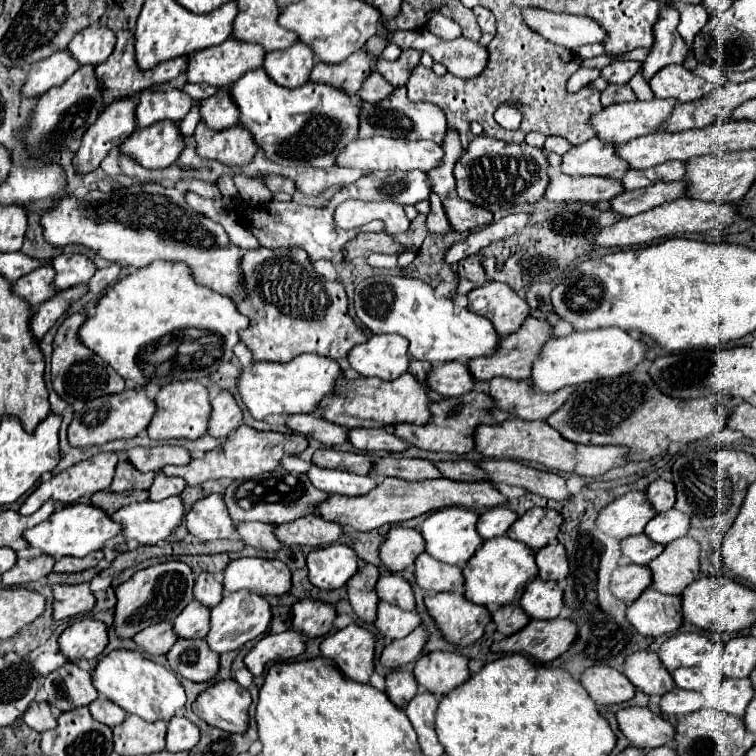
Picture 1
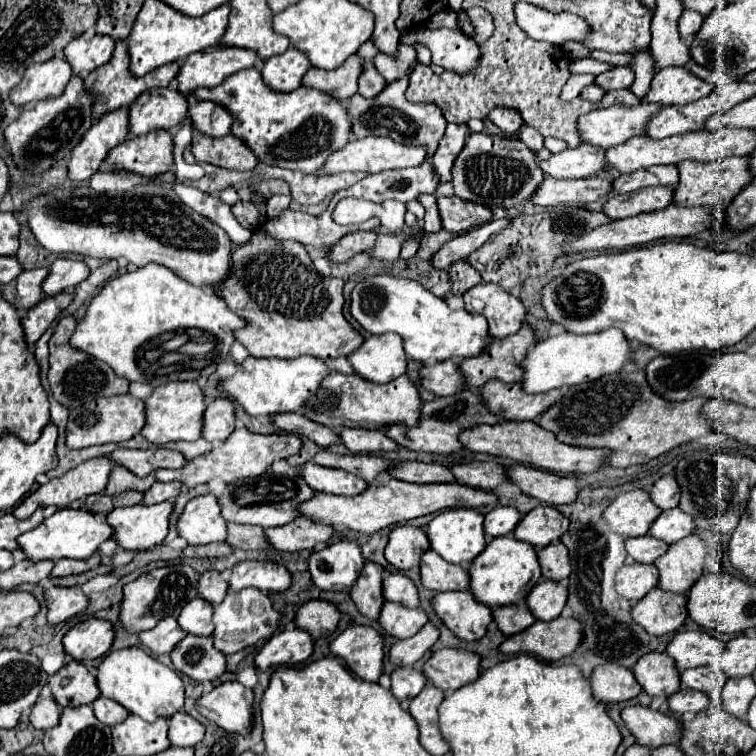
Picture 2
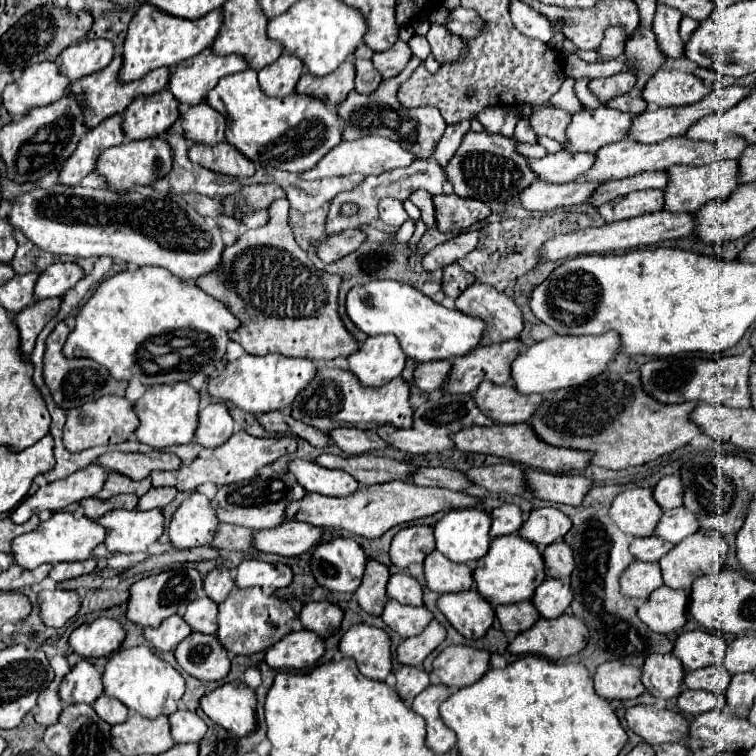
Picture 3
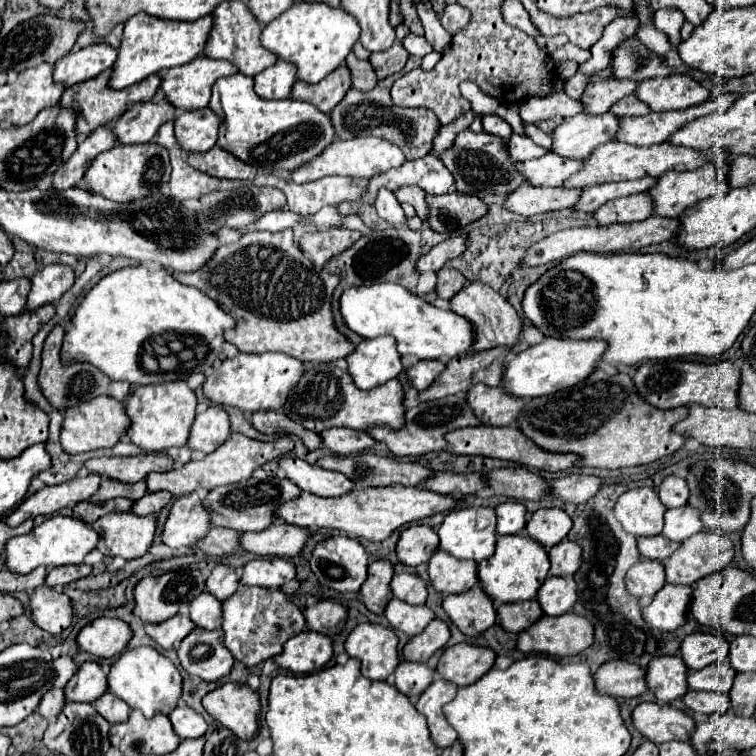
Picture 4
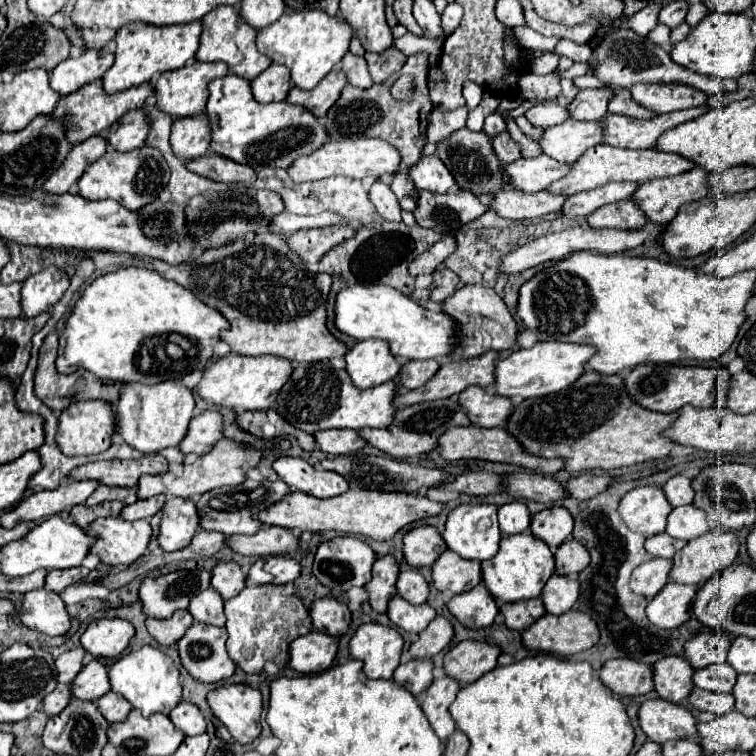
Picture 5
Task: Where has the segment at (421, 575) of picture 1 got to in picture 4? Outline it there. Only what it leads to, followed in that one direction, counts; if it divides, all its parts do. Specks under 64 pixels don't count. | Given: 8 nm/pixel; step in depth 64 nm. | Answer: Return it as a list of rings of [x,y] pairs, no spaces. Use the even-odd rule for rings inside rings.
[[[442,550],[434,552],[428,562],[428,576],[434,590],[444,594],[458,594],[470,590],[478,582],[478,564],[468,560],[456,560]]]

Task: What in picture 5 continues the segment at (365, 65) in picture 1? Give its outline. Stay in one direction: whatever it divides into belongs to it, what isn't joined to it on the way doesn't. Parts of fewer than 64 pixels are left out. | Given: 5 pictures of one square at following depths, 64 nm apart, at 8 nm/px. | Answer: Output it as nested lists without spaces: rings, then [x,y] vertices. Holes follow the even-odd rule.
[[[336,68],[336,70],[332,70],[332,74],[328,74],[328,78],[324,78],[324,82],[320,82],[320,86],[316,86],[316,90],[290,88],[286,100],[290,104],[300,104],[300,106],[308,108],[310,112],[314,112],[316,116],[324,118],[326,112],[340,98],[340,90],[344,90],[346,84],[348,84],[346,74],[340,68]]]

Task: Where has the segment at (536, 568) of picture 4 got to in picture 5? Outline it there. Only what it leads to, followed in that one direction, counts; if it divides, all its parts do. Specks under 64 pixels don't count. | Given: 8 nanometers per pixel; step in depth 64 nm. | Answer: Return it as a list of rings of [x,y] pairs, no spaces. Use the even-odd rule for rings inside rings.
[[[530,532],[502,536],[498,554],[488,562],[482,562],[482,580],[498,606],[506,602],[538,598],[542,586],[548,582],[552,572],[554,572],[554,556],[550,548],[542,540],[534,538]]]

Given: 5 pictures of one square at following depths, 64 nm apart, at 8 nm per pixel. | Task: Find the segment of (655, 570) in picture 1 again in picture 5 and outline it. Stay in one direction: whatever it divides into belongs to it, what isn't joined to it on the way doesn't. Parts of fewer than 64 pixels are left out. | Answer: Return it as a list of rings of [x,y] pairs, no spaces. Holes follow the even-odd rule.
[[[706,532],[672,558],[670,580],[680,584],[702,584],[716,572],[728,568],[738,556],[740,542],[732,532]]]

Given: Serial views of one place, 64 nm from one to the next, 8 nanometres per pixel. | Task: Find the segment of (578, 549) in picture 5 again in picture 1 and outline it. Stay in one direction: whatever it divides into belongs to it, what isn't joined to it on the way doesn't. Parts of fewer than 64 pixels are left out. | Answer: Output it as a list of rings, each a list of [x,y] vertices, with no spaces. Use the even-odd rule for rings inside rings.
[[[548,544],[536,552],[536,564],[542,580],[560,582],[568,576],[568,560],[562,544]]]

